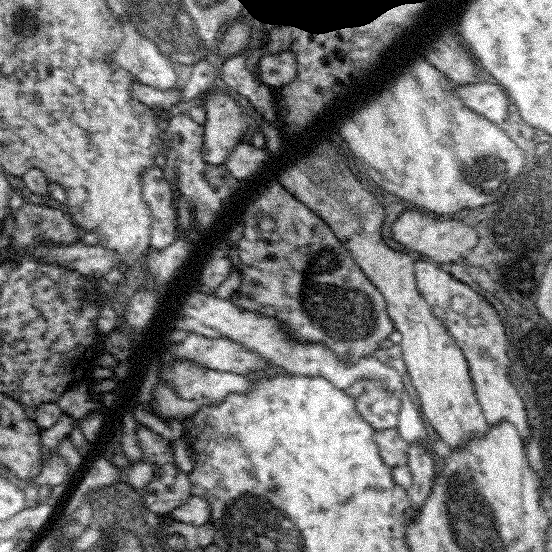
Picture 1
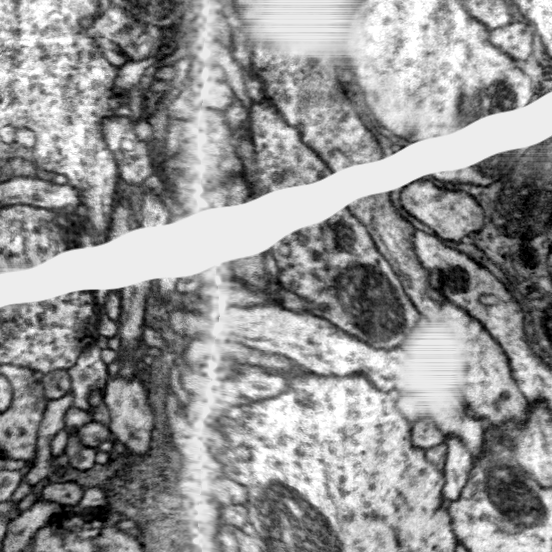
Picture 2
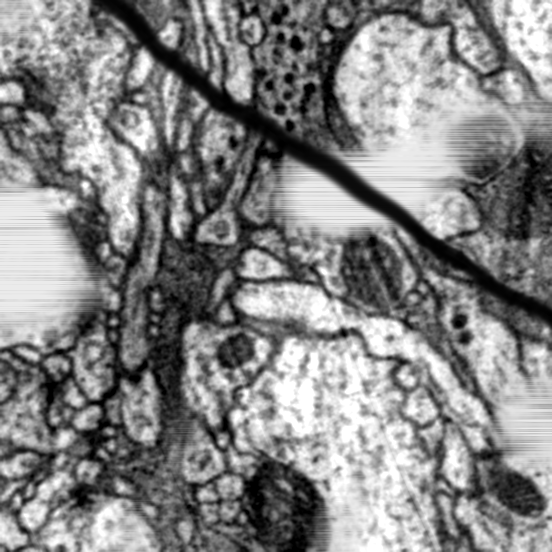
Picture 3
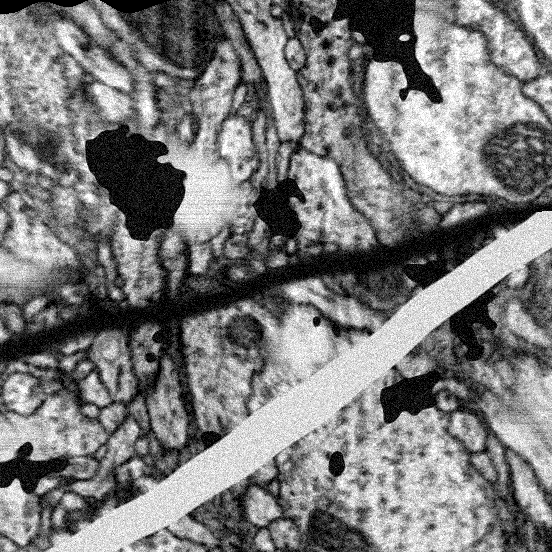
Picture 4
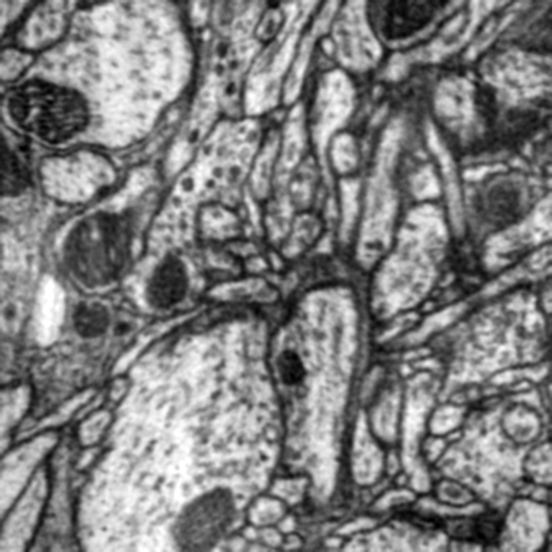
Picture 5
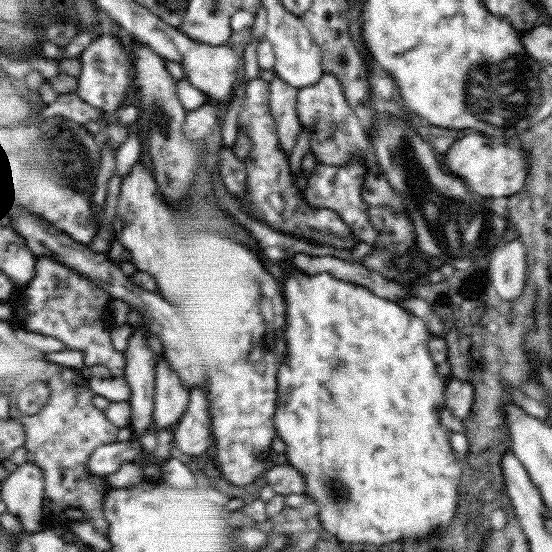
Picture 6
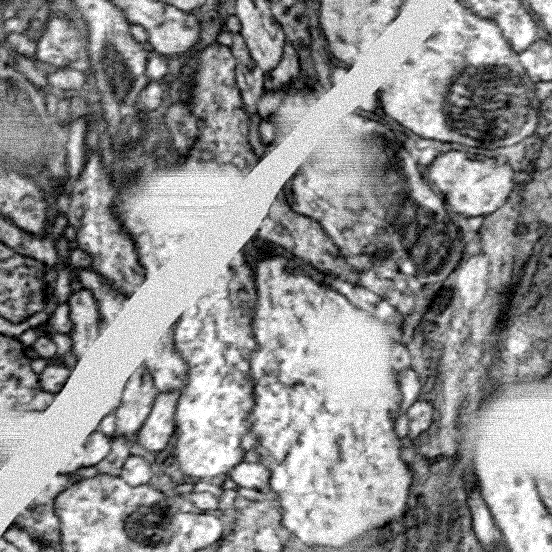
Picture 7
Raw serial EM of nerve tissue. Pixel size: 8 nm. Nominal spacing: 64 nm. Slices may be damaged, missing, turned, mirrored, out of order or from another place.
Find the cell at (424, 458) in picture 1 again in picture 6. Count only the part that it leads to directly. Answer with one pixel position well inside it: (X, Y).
(549, 548)

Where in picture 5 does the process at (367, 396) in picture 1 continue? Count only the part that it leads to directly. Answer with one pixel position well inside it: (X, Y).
(116, 390)

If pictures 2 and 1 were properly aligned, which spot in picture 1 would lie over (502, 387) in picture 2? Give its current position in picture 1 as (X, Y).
(471, 417)

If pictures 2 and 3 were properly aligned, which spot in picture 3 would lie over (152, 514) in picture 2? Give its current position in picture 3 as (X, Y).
(156, 501)

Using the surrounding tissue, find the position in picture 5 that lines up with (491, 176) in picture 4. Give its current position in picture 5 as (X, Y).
(75, 131)

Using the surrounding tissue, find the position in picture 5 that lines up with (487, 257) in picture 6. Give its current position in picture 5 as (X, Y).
(77, 282)

